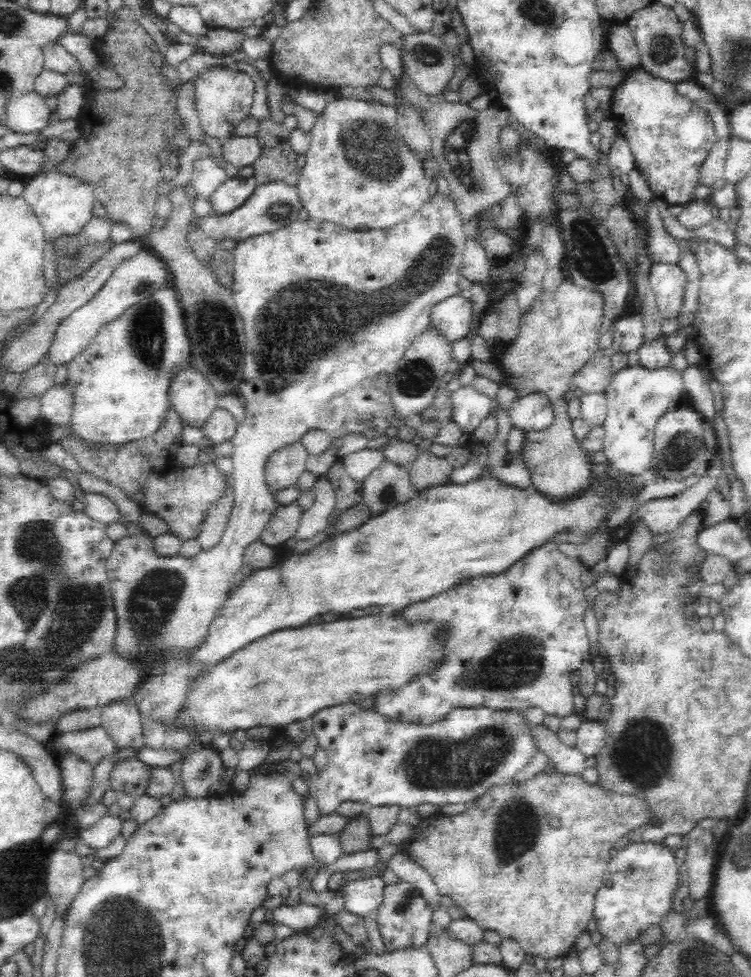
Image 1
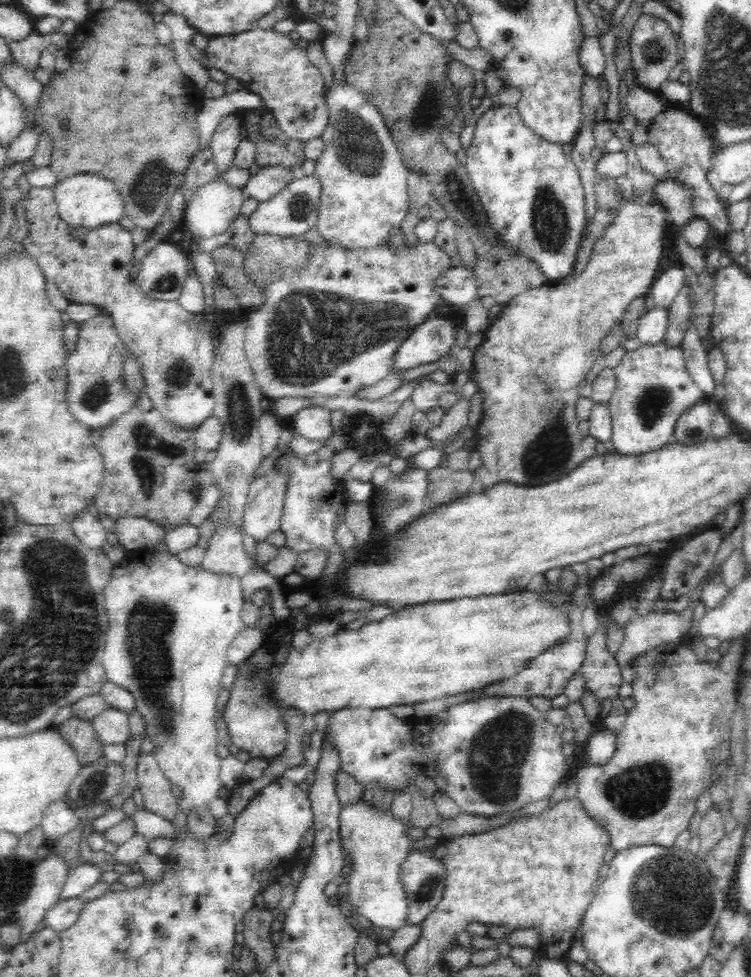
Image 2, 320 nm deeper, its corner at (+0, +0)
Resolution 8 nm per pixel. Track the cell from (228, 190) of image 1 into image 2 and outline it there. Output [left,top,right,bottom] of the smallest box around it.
[242,166,299,203]

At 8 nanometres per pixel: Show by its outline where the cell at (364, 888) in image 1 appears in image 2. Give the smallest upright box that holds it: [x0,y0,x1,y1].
[339,800,411,928]

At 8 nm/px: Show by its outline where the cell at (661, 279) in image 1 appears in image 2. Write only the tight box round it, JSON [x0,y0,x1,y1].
[646,266,684,309]

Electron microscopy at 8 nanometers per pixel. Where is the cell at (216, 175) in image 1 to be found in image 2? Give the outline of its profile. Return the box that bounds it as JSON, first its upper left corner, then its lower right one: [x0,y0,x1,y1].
[184,178,245,238]

